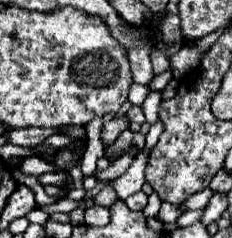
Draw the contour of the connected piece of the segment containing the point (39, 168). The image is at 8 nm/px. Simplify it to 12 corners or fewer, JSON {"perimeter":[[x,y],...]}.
{"perimeter":[[31,155],[24,159],[20,171],[40,176],[58,172],[55,164]]}

